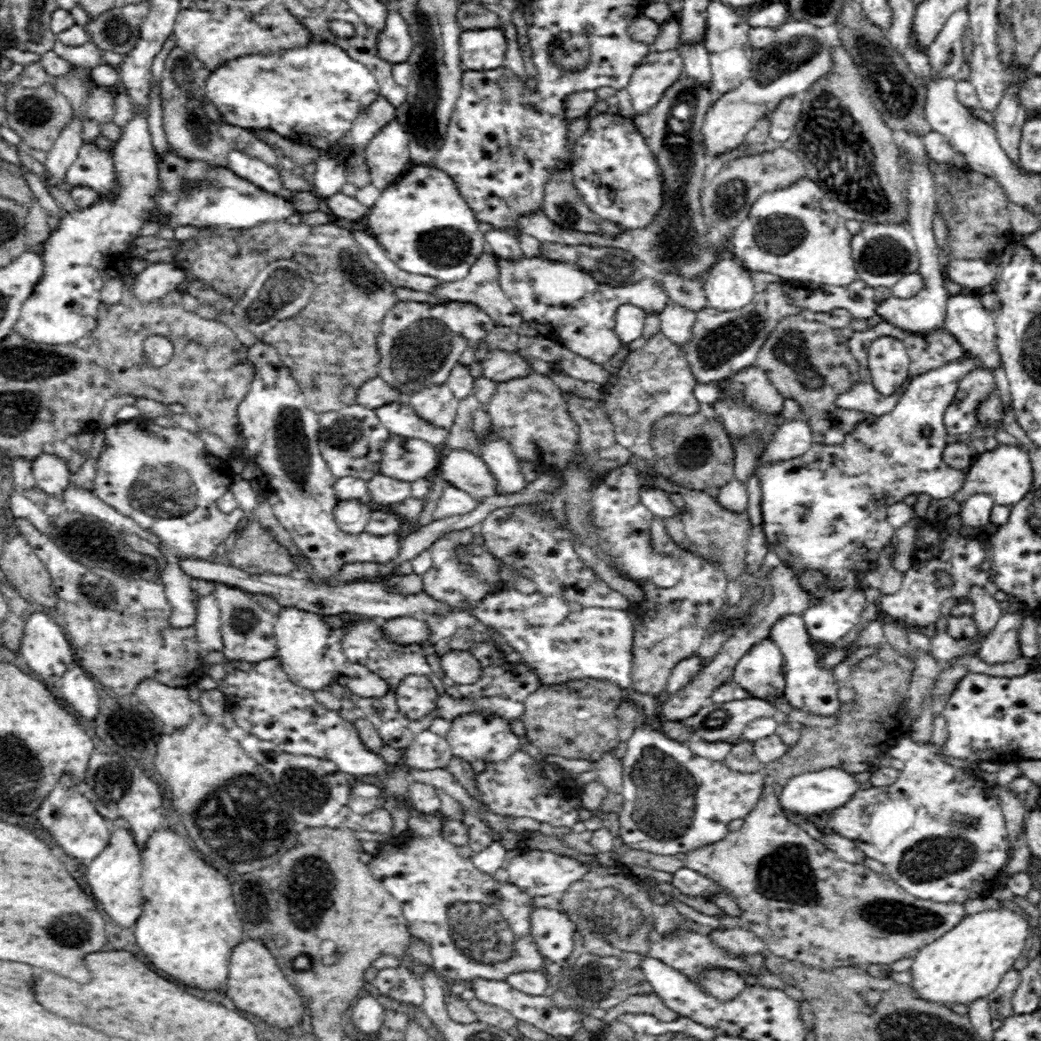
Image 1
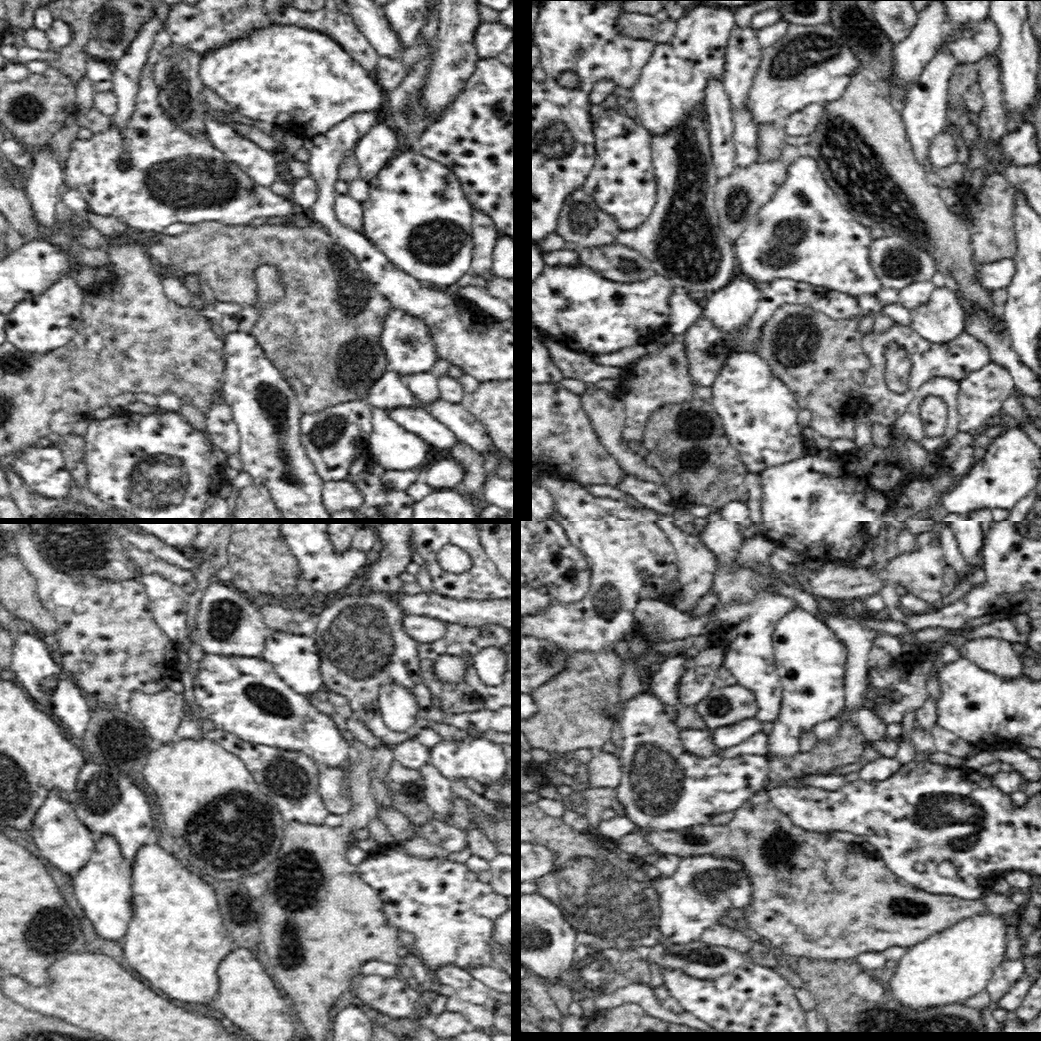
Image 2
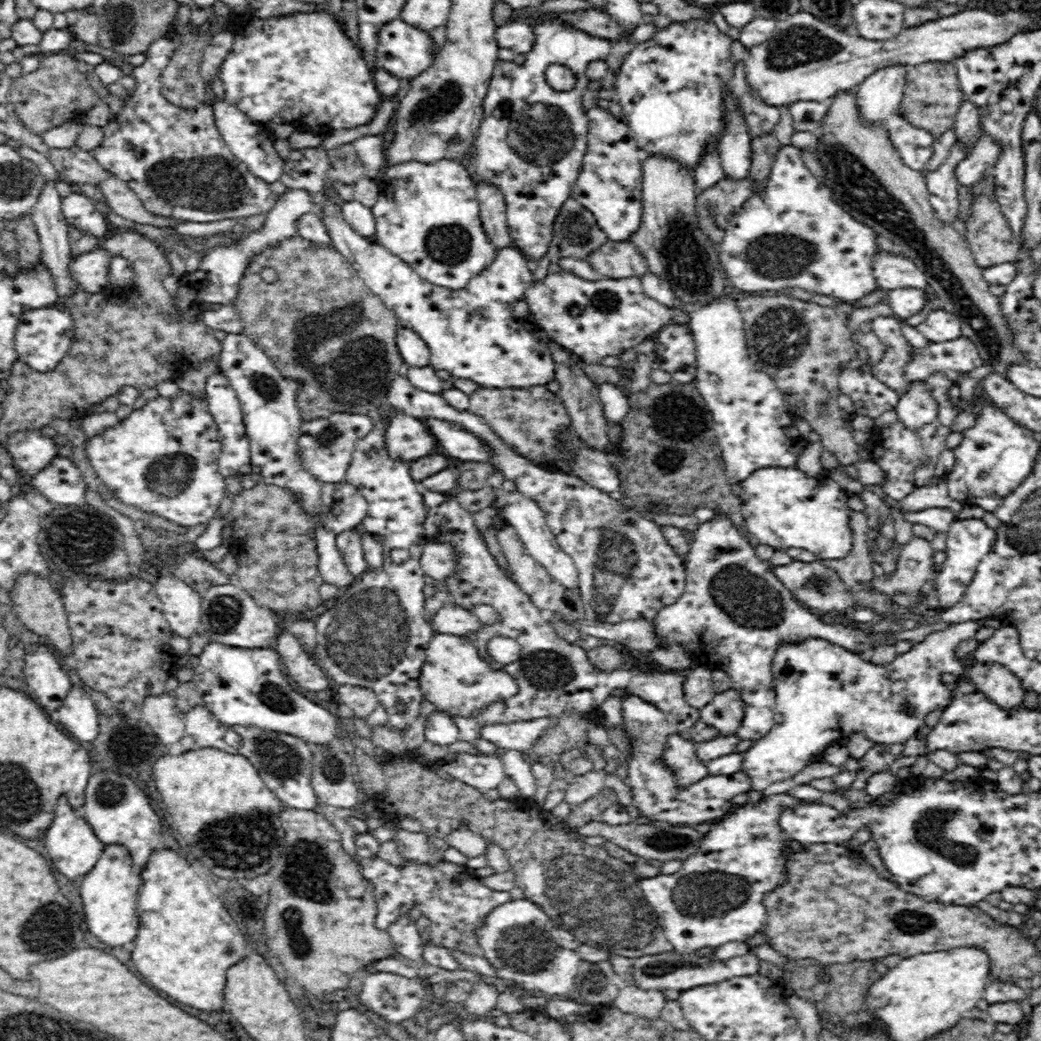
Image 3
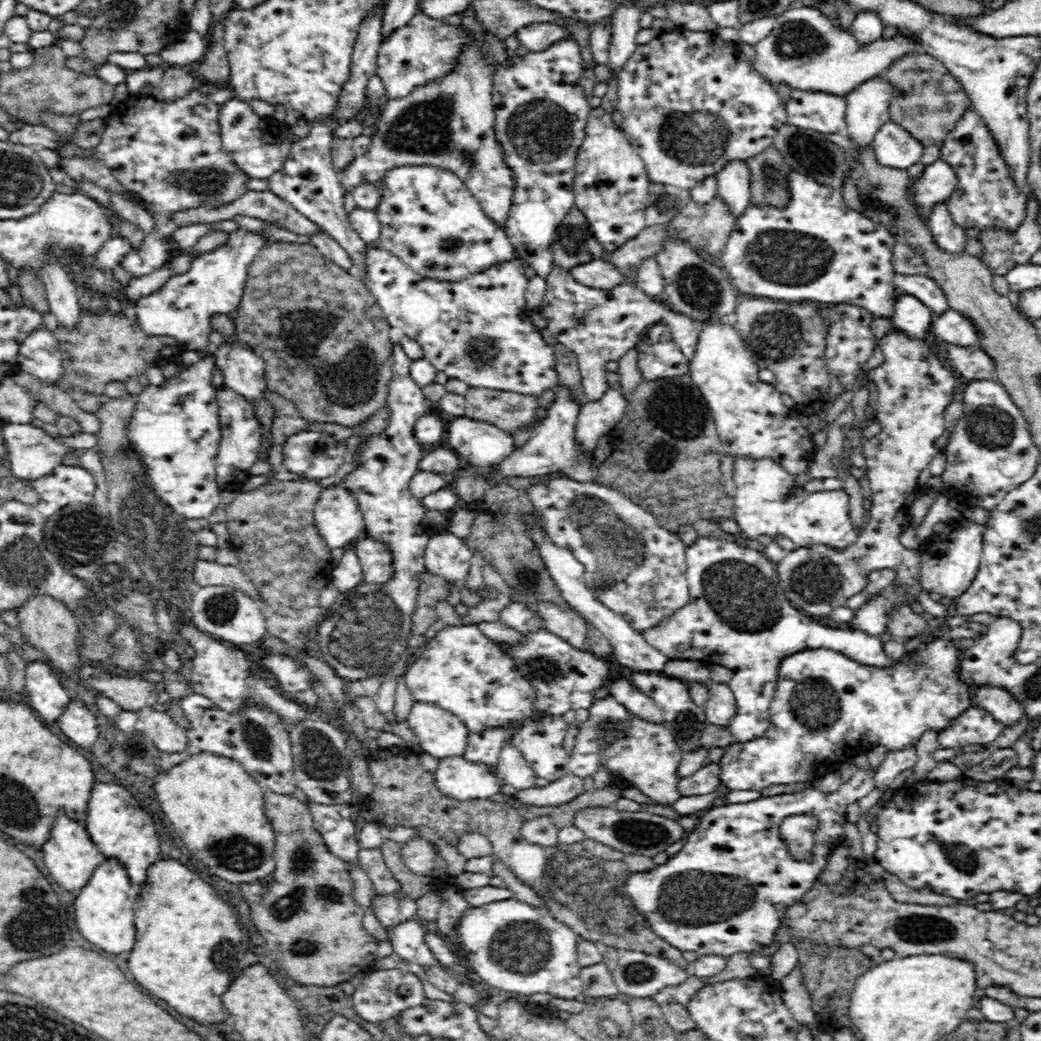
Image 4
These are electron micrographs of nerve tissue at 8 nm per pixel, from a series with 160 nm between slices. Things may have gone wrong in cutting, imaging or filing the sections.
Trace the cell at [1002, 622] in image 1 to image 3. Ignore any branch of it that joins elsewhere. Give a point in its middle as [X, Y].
[1005, 689]

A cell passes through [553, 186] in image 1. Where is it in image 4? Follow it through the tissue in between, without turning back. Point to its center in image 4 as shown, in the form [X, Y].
[574, 245]

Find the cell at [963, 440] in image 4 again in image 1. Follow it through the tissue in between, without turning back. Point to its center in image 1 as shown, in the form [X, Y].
[1007, 474]

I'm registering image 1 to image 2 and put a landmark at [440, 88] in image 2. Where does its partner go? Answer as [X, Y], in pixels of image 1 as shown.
[448, 91]

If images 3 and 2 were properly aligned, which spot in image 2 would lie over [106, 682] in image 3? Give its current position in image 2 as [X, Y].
[96, 685]

